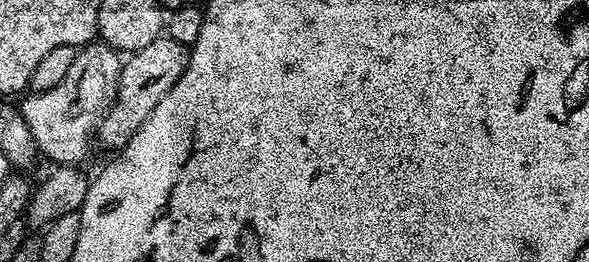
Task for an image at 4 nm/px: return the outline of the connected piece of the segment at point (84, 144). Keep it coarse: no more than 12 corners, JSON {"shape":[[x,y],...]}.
{"shape":[[93,40],[18,109],[37,151],[84,164],[122,58]]}

